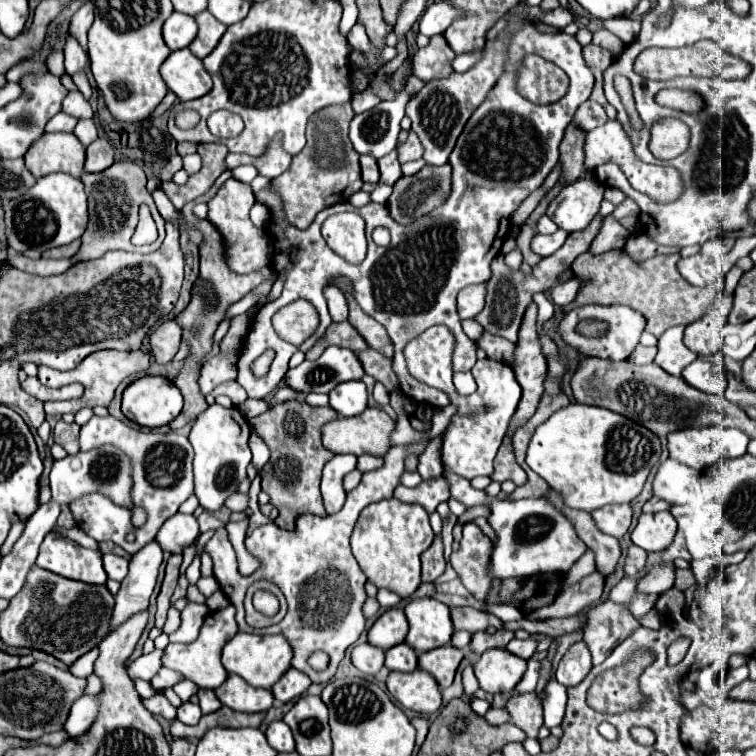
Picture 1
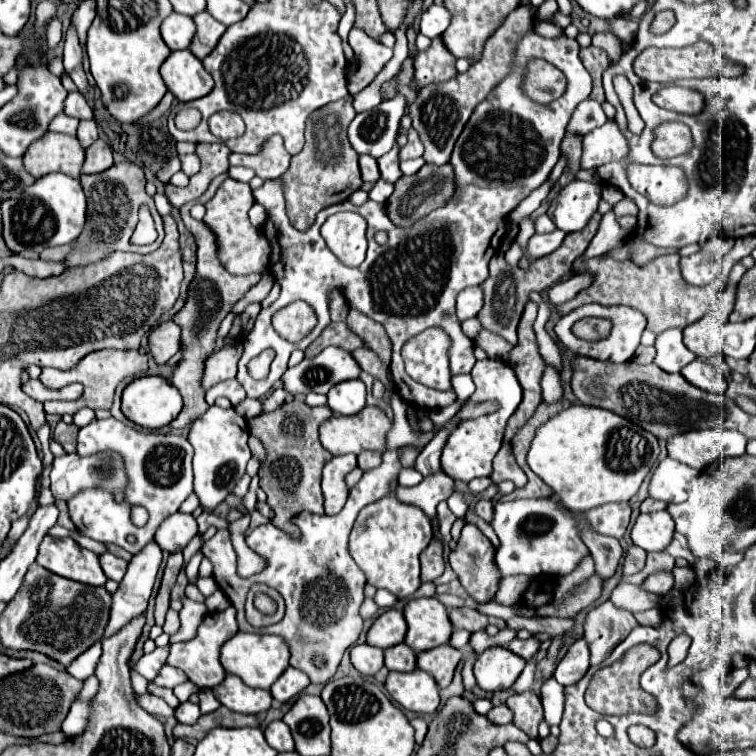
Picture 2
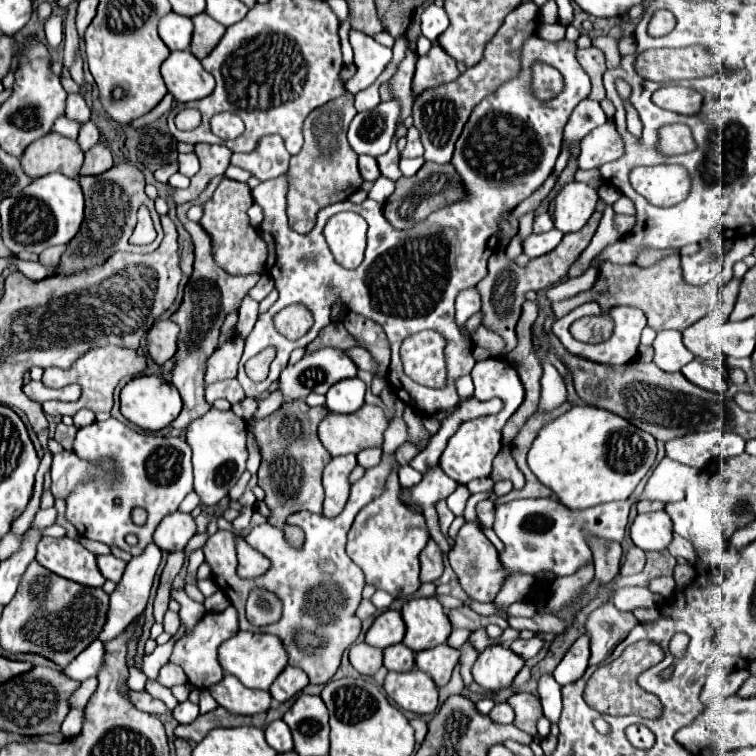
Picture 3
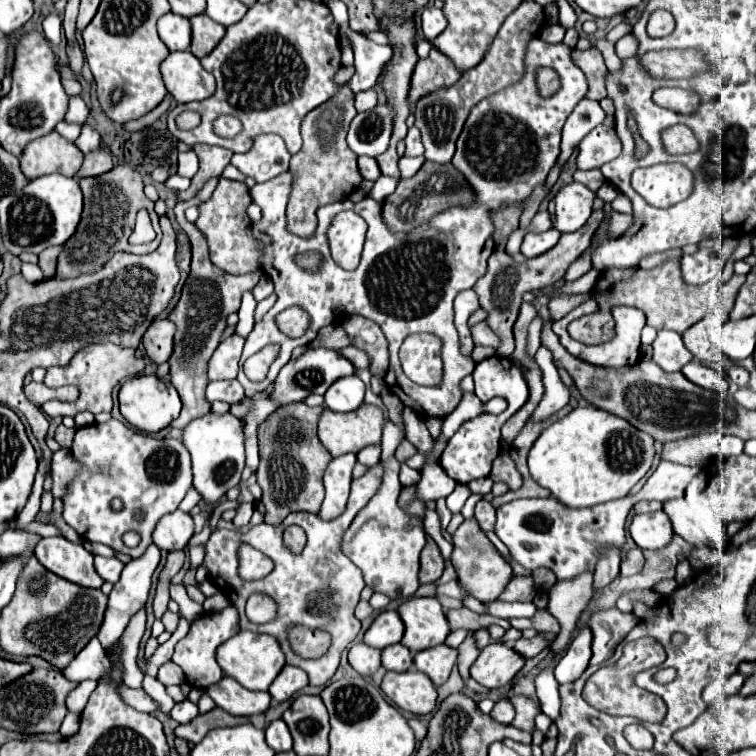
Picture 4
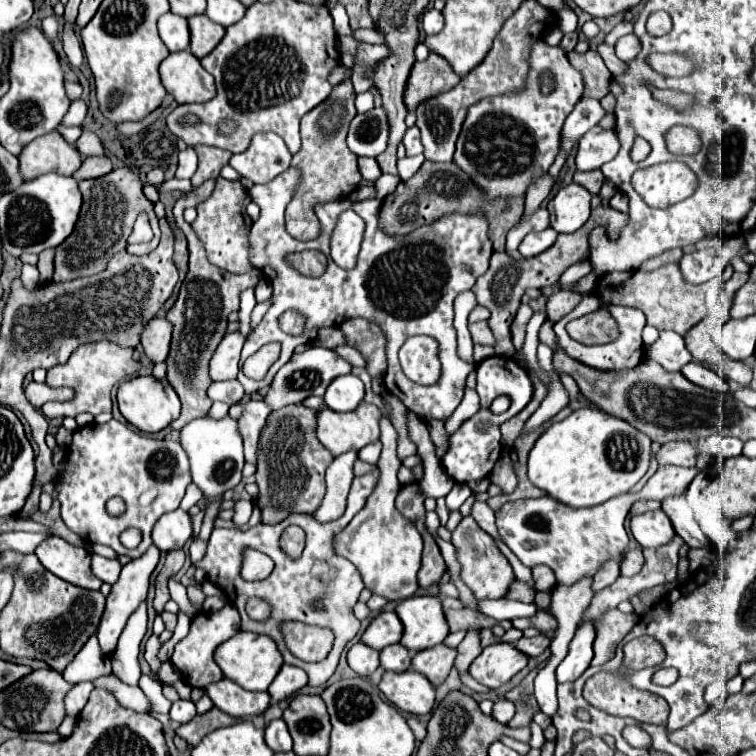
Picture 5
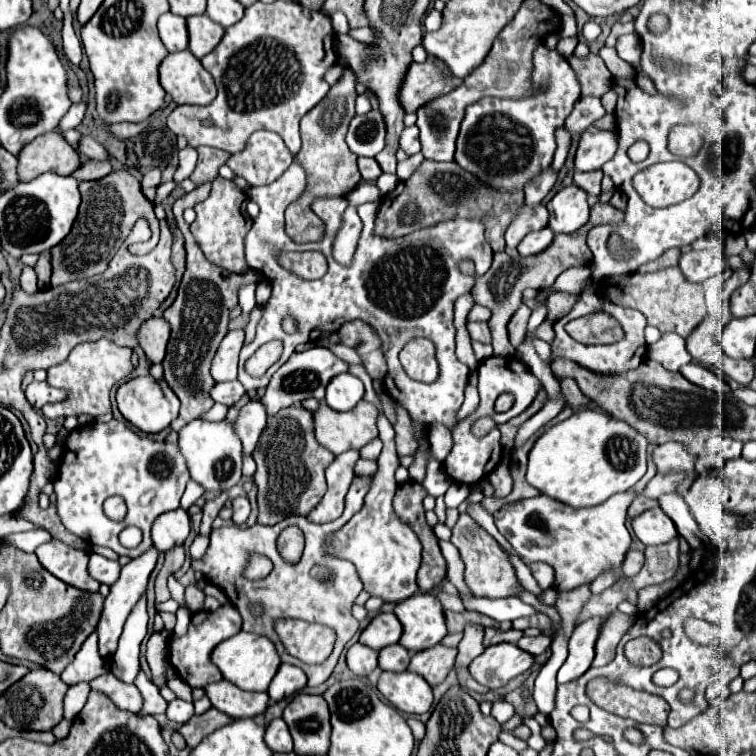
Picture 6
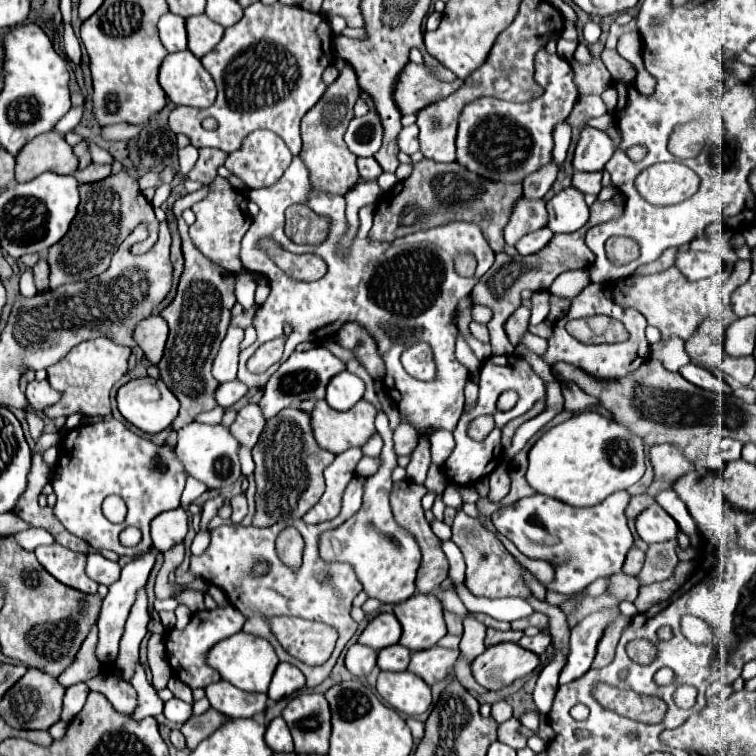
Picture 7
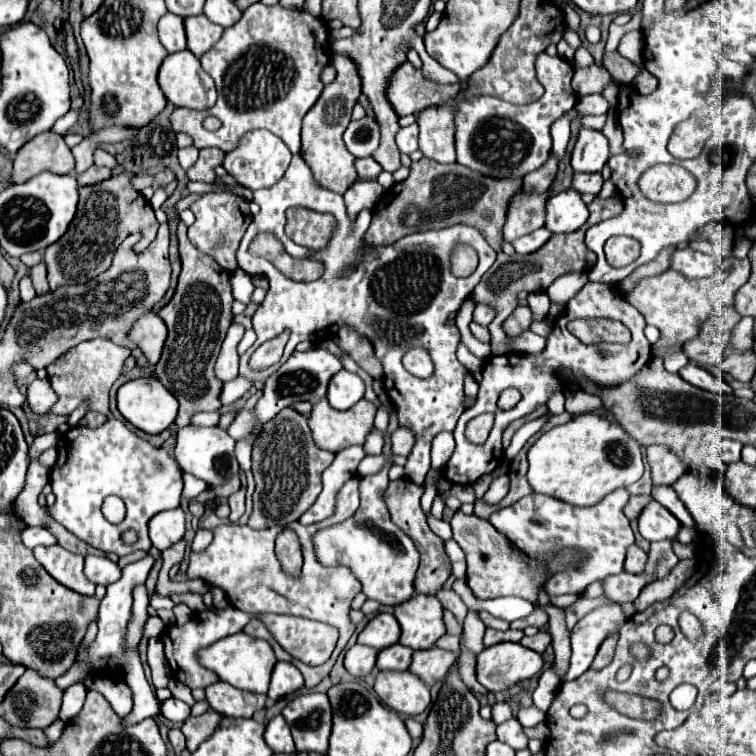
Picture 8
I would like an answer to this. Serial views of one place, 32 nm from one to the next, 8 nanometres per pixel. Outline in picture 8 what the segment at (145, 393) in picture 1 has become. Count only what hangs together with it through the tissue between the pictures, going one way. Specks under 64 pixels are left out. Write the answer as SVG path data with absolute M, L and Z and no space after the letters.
M144 376L118 388L118 410L134 428L160 434L174 422L178 402L154 376Z

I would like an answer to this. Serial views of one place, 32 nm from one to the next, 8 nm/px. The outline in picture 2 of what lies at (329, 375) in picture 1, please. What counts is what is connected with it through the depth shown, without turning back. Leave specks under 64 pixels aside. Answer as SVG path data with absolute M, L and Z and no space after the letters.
M328 346L314 358L304 358L300 364L288 368L282 376L282 388L292 396L306 396L308 392L326 394L334 384L358 378L360 366L352 360L348 350Z

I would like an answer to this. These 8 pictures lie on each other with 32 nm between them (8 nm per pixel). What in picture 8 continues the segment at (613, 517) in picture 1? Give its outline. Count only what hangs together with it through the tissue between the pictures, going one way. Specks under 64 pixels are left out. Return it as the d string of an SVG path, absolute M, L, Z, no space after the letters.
M618 488L616 492L610 492L602 502L588 508L578 508L578 506L570 506L568 502L560 502L552 496L532 492L530 496L524 496L516 504L494 512L492 524L502 534L506 534L520 550L528 554L544 554L544 550L582 548L586 558L582 560L582 566L578 570L558 572L544 585L549 596L582 594L588 584L596 580L604 580L610 574L620 574L624 570L626 548L634 542L630 520L622 512L628 498L630 498L628 490Z

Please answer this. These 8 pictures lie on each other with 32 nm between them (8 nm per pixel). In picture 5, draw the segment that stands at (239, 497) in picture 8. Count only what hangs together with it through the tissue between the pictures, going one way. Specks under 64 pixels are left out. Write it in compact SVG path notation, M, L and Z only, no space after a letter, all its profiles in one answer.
M240 498L240 500L234 502L234 518L232 518L232 522L234 522L236 526L248 524L250 514L252 514L252 504L250 504L250 500L242 500L242 498Z

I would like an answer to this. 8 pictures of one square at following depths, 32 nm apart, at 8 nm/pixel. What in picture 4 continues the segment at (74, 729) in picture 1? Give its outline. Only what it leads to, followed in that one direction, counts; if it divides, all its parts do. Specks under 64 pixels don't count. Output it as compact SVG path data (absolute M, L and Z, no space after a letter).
M66 714L64 722L60 726L60 734L64 738L68 738L68 736L72 736L72 732L78 730L78 726L80 726L80 714Z

